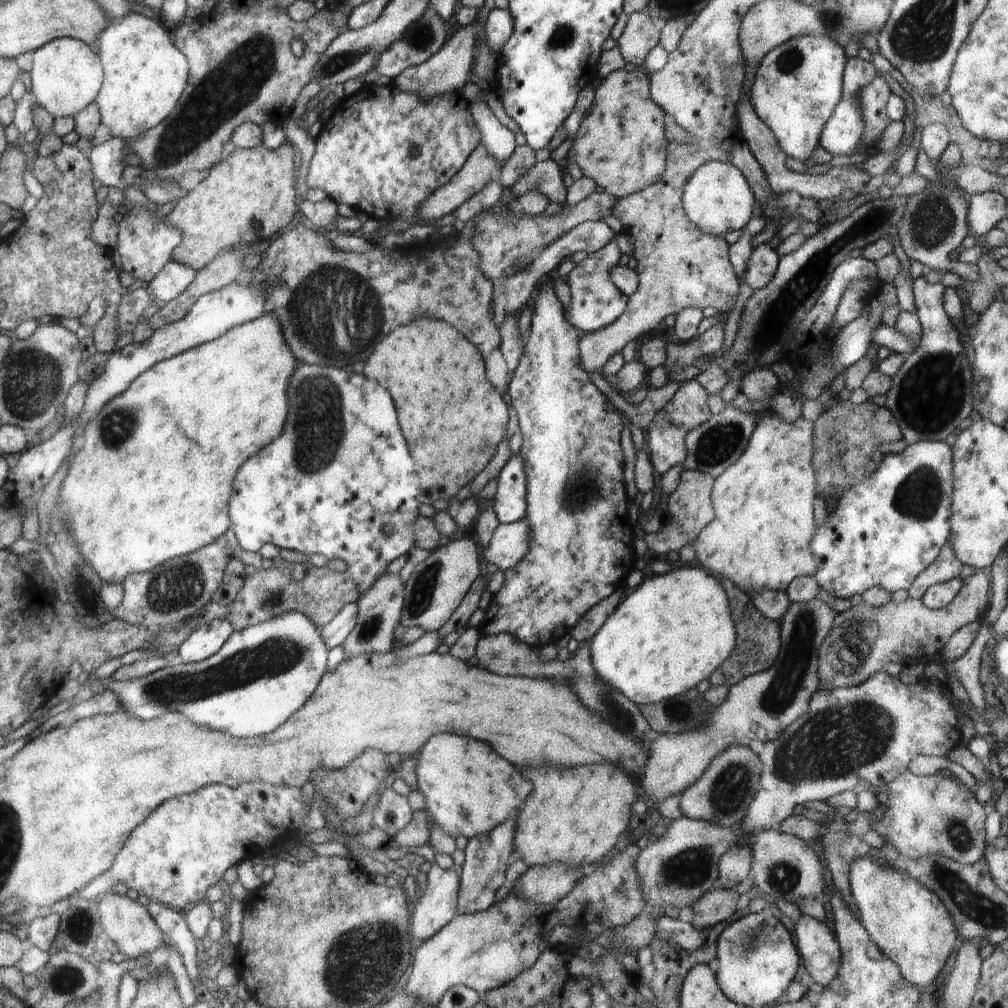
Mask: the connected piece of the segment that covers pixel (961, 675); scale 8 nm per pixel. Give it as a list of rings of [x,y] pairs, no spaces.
[[[986,615],[980,621],[981,627],[977,632],[974,642],[970,648],[952,663],[946,663],[948,675],[955,669],[956,677],[969,694],[969,700],[973,704],[973,713],[979,718],[987,710],[984,699],[984,686],[980,683],[980,662],[982,662],[982,652],[986,648],[988,639],[994,636],[992,627],[986,625]]]

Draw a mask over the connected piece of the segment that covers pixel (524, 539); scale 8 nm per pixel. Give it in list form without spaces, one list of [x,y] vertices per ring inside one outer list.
[[[528,519],[515,523],[500,523],[485,548],[486,562],[496,564],[502,572],[516,566],[528,554],[531,526]]]

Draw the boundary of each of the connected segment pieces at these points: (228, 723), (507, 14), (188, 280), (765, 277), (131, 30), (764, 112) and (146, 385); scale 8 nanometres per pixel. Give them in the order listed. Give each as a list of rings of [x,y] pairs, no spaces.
[[[291,610],[268,620],[236,631],[236,636],[224,643],[224,648],[206,660],[197,663],[176,661],[173,666],[159,669],[133,681],[107,682],[106,687],[121,700],[124,712],[139,719],[152,720],[165,711],[179,712],[192,722],[230,732],[232,736],[259,737],[275,731],[286,723],[315,694],[326,670],[328,647],[320,626],[299,610]]]
[[[494,8],[490,12],[484,28],[482,31],[484,44],[488,46],[491,53],[498,54],[514,32],[514,17],[511,15],[510,9]]]
[[[170,260],[159,274],[148,283],[148,292],[154,293],[160,303],[167,303],[182,294],[193,283],[197,271],[191,266]]]
[[[768,243],[754,247],[743,272],[743,282],[746,284],[747,290],[766,287],[766,284],[774,278],[774,272],[776,272],[780,259],[778,254],[768,246]]]
[[[130,13],[121,21],[118,21],[117,23],[112,22],[112,24],[109,24],[109,26],[99,36],[96,47],[97,50],[100,51],[100,56],[103,59],[103,72],[106,74],[106,78],[103,80],[103,88],[100,90],[98,98],[94,100],[94,102],[99,106],[101,123],[104,124],[104,126],[108,126],[113,137],[120,137],[126,140],[134,139],[150,131],[151,128],[159,125],[160,122],[162,122],[168,116],[168,114],[173,111],[173,108],[176,106],[178,100],[180,100],[180,96],[182,96],[182,93],[188,84],[187,80],[189,79],[188,59],[183,52],[180,52],[180,49],[177,46],[174,46],[174,44],[170,42],[168,32],[166,32],[166,30],[164,30],[164,28],[162,28],[162,26],[160,26],[156,20],[144,18],[143,15],[139,15],[138,13]]]
[[[828,35],[791,38],[770,51],[760,64],[751,88],[750,100],[755,113],[775,134],[779,148],[783,148],[786,156],[790,155],[804,162],[810,158],[812,148],[818,142],[818,136],[822,135],[823,128],[842,98],[844,64],[846,64],[846,54],[842,46],[838,46],[838,41]]]
[[[267,311],[260,318],[236,325],[216,340],[156,363],[152,368],[139,374],[124,394],[112,398],[84,429],[83,437],[78,444],[80,449],[78,454],[75,454],[74,464],[60,492],[60,510],[66,515],[70,514],[74,538],[78,540],[84,558],[103,581],[122,583],[130,572],[148,572],[168,558],[190,554],[206,544],[212,544],[214,540],[218,542],[218,538],[228,530],[230,526],[228,498],[232,494],[232,480],[238,468],[258,450],[262,450],[262,446],[274,442],[284,432],[288,416],[288,384],[296,370],[296,360],[292,356],[292,350],[286,346],[282,326],[277,314],[274,311]]]

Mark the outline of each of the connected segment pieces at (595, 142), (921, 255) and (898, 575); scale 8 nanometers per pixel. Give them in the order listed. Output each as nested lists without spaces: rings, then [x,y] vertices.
[[[641,67],[633,71],[620,69],[611,72],[595,90],[593,104],[576,133],[573,142],[575,163],[586,177],[594,179],[597,185],[619,198],[653,185],[666,170],[668,140],[664,114],[660,104],[651,96],[651,77],[647,70]]]
[[[949,142],[946,150],[936,161],[936,171],[942,176],[942,184],[928,181],[924,192],[907,197],[905,210],[898,224],[899,239],[902,250],[910,260],[918,260],[928,268],[950,270],[950,254],[961,246],[969,231],[967,224],[967,209],[969,203],[965,200],[962,190],[949,178],[949,172],[961,165],[961,155],[958,145]]]
[[[920,441],[907,445],[907,448],[901,453],[891,454],[885,457],[880,468],[869,479],[860,480],[858,484],[852,483],[852,488],[844,491],[844,496],[840,498],[834,516],[828,520],[828,528],[820,528],[820,536],[816,536],[816,556],[820,556],[820,564],[824,564],[824,568],[816,571],[814,576],[819,584],[820,589],[834,593],[843,599],[850,599],[854,594],[862,594],[868,588],[880,586],[888,592],[896,592],[896,590],[910,590],[916,576],[930,566],[936,557],[940,554],[942,545],[949,540],[952,532],[952,500],[954,492],[955,476],[954,468],[954,452],[945,441]]]

